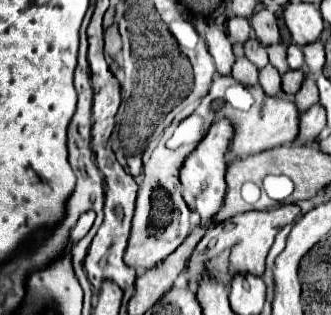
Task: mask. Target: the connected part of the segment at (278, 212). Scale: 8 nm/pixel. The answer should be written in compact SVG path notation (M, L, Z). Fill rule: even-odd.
M278 205L274 209L268 209L268 211L248 211L248 213L240 213L240 215L234 215L232 219L220 223L218 227L228 227L228 229L236 229L240 235L238 235L238 243L230 249L230 259L228 259L228 275L234 277L234 275L240 275L240 273L250 273L250 275L262 276L264 273L264 261L266 261L266 255L270 251L270 245L274 241L274 235L286 225L290 223L296 215L300 213L300 207L298 205Z

